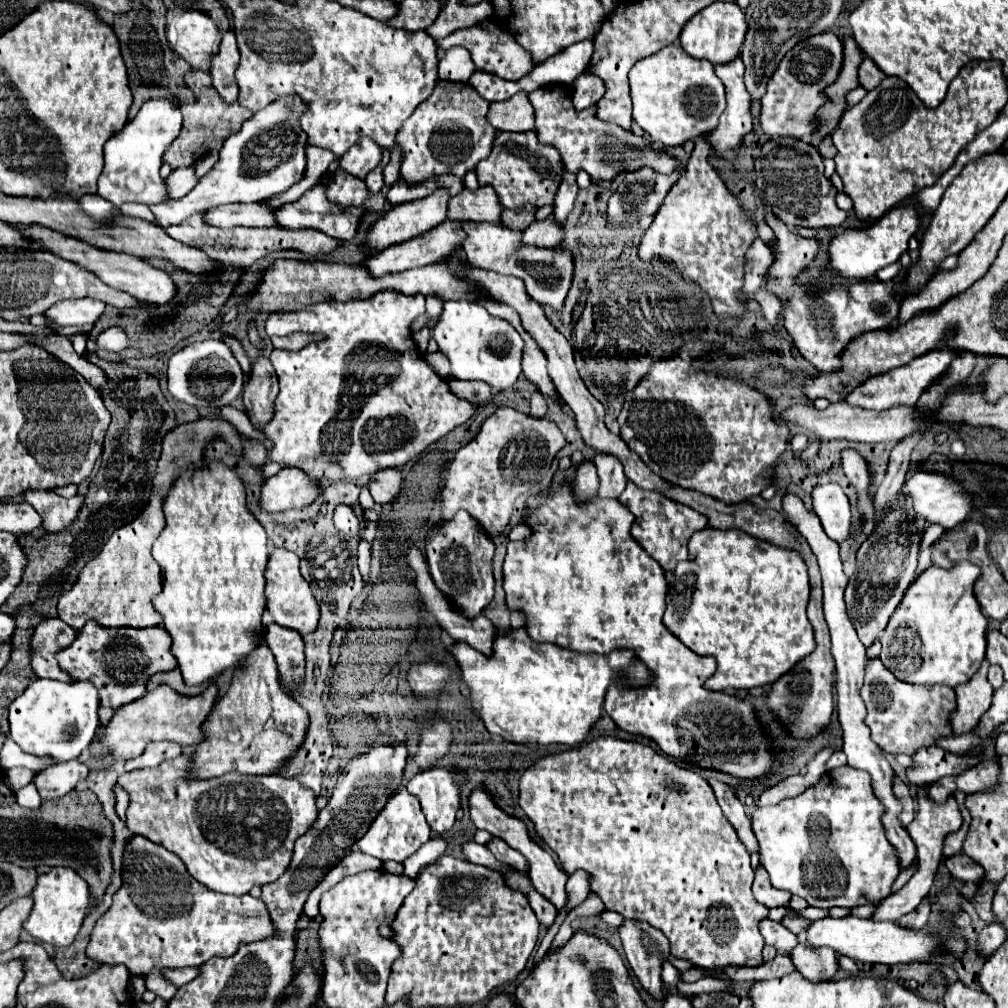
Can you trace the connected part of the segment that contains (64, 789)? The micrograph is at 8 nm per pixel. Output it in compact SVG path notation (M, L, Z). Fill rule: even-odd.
M78 761L58 763L34 775L34 785L42 799L58 799L72 791L78 781L88 777L88 767Z

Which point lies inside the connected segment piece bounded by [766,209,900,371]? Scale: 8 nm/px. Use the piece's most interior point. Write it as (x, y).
(821, 323)

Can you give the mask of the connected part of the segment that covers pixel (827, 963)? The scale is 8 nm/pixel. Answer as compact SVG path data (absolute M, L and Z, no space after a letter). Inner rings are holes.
M800 939L800 943L796 945L796 951L792 951L790 957L794 959L796 969L804 975L804 979L810 979L814 983L830 981L840 971L836 951L828 947L822 947L822 949L808 947L804 939Z

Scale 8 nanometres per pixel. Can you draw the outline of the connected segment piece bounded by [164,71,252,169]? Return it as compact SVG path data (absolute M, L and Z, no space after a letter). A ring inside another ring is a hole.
M190 71L188 77L184 77L186 87L194 93L196 101L192 105L182 107L184 115L184 127L178 135L178 139L172 143L172 147L164 153L164 163L168 163L172 169L194 165L202 153L208 153L214 147L220 147L244 121L252 117L250 111L244 111L238 103L224 103L218 95L218 91L212 87L210 73L204 71Z

